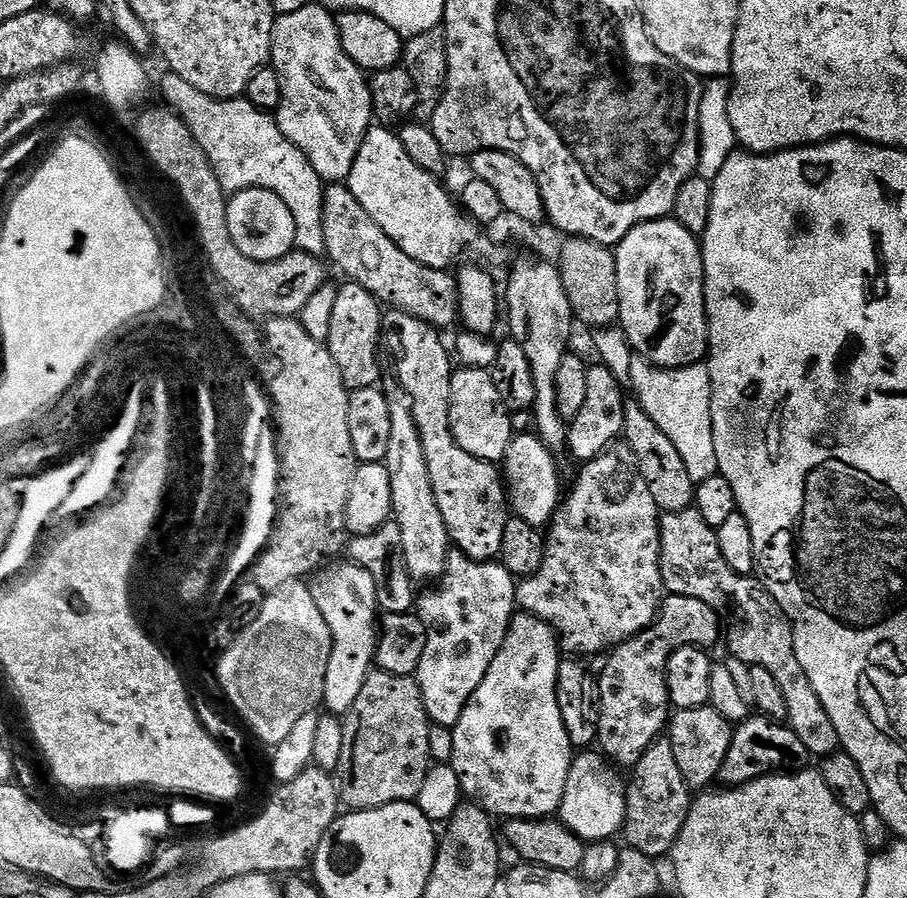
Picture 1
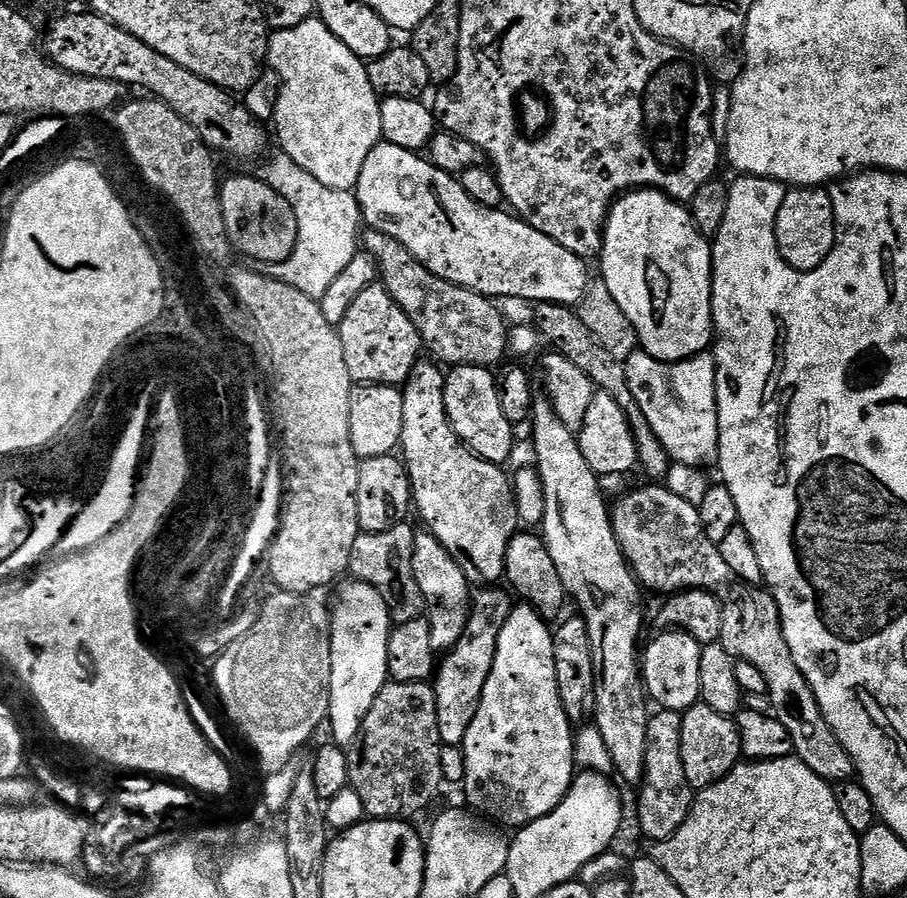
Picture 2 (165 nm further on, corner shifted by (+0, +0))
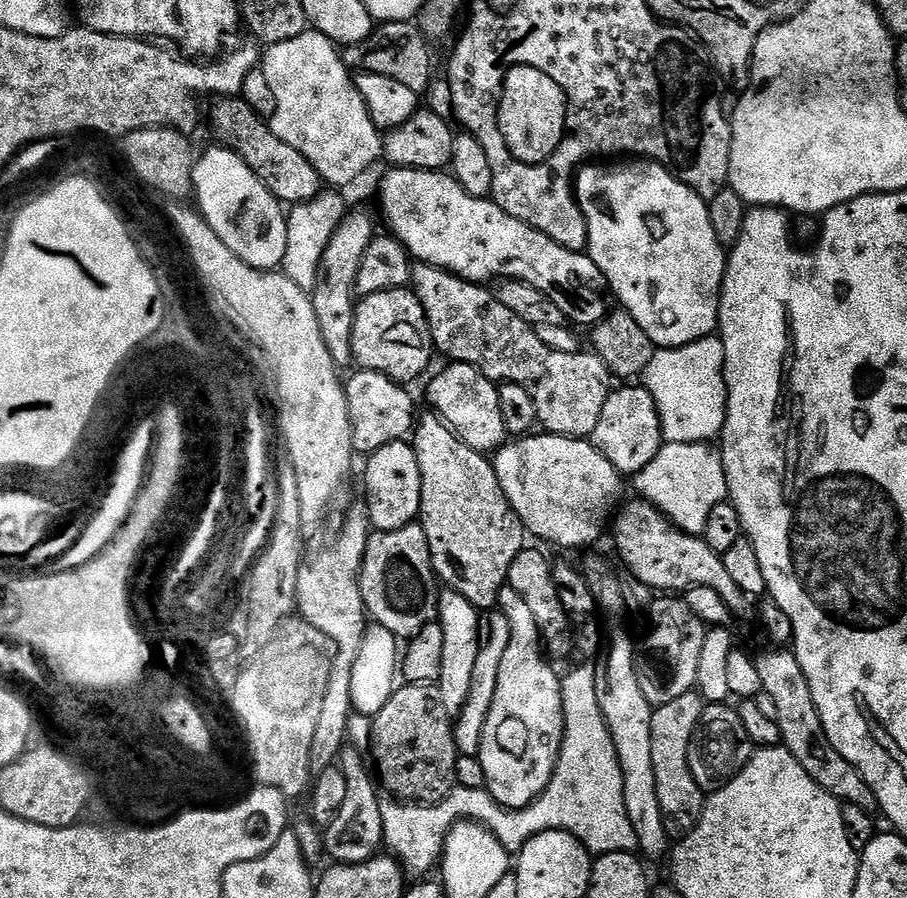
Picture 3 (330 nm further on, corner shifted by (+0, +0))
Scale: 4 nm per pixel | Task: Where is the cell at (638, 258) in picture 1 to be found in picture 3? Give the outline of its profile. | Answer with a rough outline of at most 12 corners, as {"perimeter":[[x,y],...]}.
{"perimeter":[[655,162],[574,177],[587,255],[657,349],[713,335],[726,249]]}

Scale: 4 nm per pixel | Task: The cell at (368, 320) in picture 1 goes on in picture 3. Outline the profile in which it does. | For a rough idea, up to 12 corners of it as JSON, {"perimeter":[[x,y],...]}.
{"perimeter":[[415,292],[355,305],[352,358],[409,382],[427,370],[430,326]]}

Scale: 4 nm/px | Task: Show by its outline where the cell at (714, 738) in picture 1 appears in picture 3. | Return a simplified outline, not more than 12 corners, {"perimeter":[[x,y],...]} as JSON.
{"perimeter":[[704,707],[690,774],[705,794],[730,783],[754,751],[739,711]]}

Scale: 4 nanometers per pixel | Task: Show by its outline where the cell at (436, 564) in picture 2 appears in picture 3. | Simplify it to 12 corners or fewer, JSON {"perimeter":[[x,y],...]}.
{"perimeter":[[440,592],[438,687],[446,714],[468,701],[480,653],[481,613]]}

